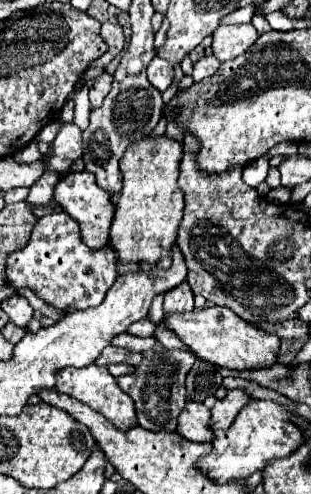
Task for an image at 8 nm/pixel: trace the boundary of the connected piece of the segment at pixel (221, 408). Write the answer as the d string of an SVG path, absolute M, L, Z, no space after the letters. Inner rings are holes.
M230 390L224 400L218 400L212 408L212 418L210 418L210 430L228 430L230 424L234 422L236 414L246 406L250 396L242 390Z

